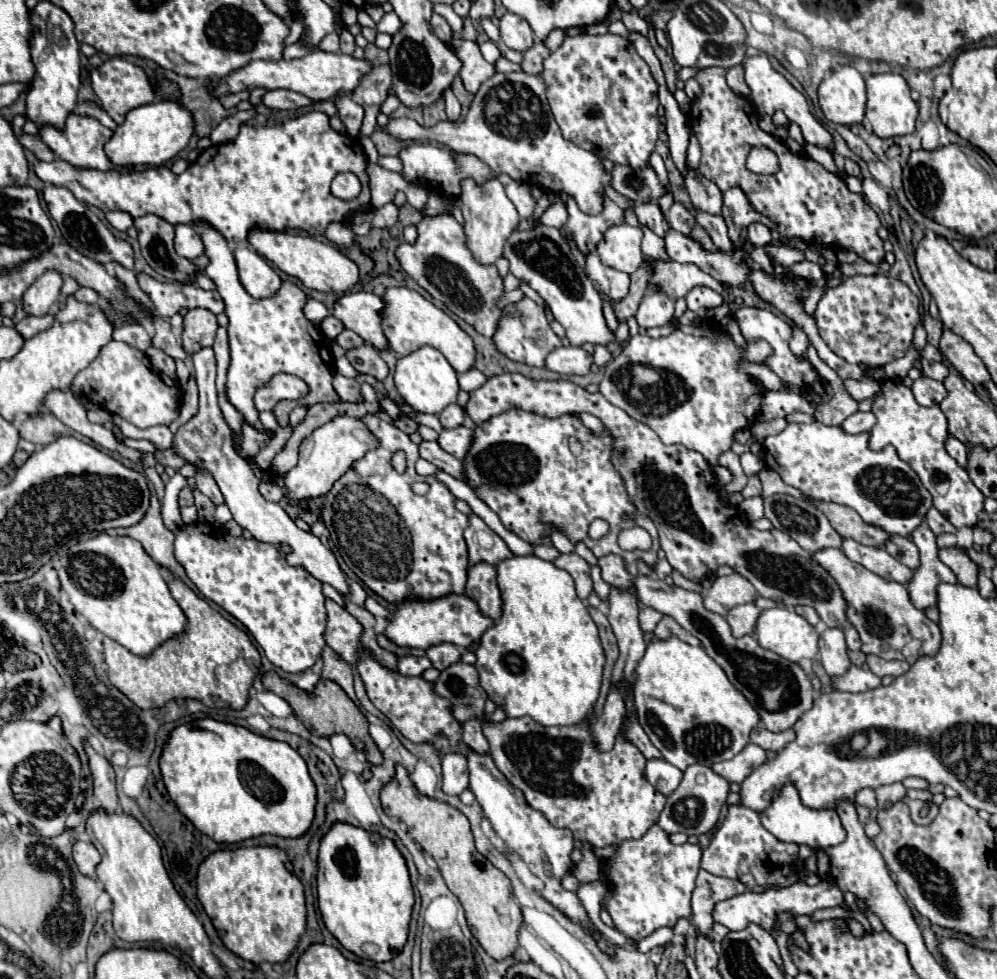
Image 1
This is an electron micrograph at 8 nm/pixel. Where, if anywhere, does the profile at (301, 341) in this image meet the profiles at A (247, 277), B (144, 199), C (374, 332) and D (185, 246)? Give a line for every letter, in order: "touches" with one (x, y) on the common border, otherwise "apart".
A: touches (243, 286)
B: touches (213, 228)
C: apart
D: touches (199, 236)

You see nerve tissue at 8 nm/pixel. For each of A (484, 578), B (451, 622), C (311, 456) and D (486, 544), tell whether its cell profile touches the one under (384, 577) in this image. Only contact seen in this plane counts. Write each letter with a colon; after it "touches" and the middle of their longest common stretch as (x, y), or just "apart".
A: touches (466, 578)
B: touches (428, 597)
C: touches (355, 460)
D: touches (464, 539)

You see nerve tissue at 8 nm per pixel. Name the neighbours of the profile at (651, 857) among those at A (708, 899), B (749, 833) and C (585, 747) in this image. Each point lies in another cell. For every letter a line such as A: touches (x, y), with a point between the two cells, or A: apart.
A: touches (692, 892)
B: touches (701, 857)
C: touches (637, 838)

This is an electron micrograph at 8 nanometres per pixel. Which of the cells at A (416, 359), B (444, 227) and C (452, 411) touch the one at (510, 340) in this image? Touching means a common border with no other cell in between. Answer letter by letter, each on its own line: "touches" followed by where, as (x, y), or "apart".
A: apart
B: touches (496, 323)
C: apart

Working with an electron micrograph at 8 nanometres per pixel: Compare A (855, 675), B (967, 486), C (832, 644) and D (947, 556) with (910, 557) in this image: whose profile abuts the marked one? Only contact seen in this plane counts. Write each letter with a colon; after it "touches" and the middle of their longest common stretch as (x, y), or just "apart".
A: apart
B: apart
C: apart
D: apart

